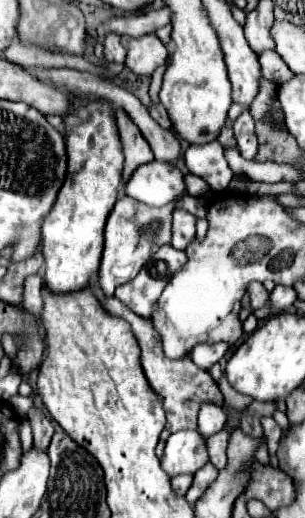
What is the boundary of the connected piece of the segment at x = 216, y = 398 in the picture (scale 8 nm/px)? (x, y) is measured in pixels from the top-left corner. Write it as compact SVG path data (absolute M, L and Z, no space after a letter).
M96 277L90 279L90 289L92 293L96 295L96 299L102 303L102 307L114 315L114 317L122 317L124 321L130 323L136 339L138 339L138 345L140 345L140 363L142 363L142 369L148 377L148 383L152 385L152 389L164 399L164 411L166 411L166 429L168 431L180 431L180 429L196 429L196 415L198 415L198 409L202 407L202 403L214 403L218 407L222 407L224 403L224 397L218 389L218 385L214 383L214 379L210 377L208 371L196 367L190 359L190 355L182 357L182 359L170 359L164 355L162 351L162 339L160 339L160 333L154 329L152 321L150 319L144 319L140 315L136 315L132 309L128 309L122 301L118 301L116 297L106 297L96 281Z

